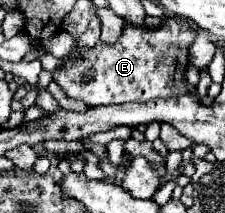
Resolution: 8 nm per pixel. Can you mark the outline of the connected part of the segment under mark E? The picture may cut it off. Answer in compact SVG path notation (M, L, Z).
M169 18L163 22L159 30L149 30L149 28L131 28L129 24L125 26L121 38L117 44L107 46L107 44L97 44L93 50L79 46L81 50L81 60L67 60L63 62L63 68L53 72L53 80L65 90L69 98L81 100L87 106L109 106L109 104L123 104L123 102L147 102L153 98L171 98L171 96L181 96L187 94L187 84L185 84L185 70L189 64L189 46L195 40L197 32L183 20Z

